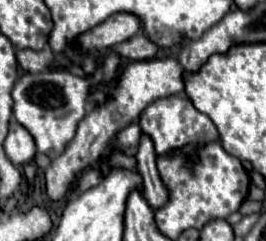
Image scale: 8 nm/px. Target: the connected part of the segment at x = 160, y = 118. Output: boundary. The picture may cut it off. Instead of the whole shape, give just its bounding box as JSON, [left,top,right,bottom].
[140,97,218,155]

